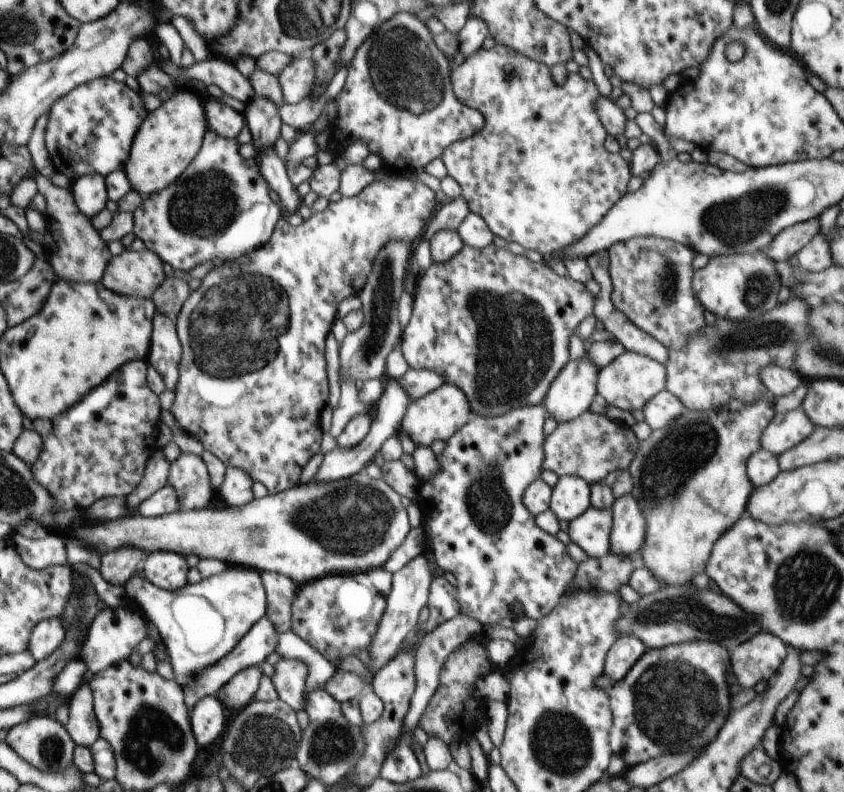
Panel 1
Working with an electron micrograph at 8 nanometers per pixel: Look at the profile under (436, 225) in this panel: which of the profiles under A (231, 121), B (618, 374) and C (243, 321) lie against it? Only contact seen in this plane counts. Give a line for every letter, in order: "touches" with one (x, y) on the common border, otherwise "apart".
A: apart
B: apart
C: touches (429, 219)

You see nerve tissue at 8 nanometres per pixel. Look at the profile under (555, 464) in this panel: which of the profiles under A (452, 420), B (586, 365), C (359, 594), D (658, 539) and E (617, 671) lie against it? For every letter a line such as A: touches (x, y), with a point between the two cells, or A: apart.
A: apart
B: touches (574, 418)
C: apart
D: touches (635, 455)
E: apart

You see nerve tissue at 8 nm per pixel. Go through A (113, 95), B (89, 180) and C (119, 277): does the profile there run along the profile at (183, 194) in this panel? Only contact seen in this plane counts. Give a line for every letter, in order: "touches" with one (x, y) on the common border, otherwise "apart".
A: apart
B: apart
C: touches (156, 254)

